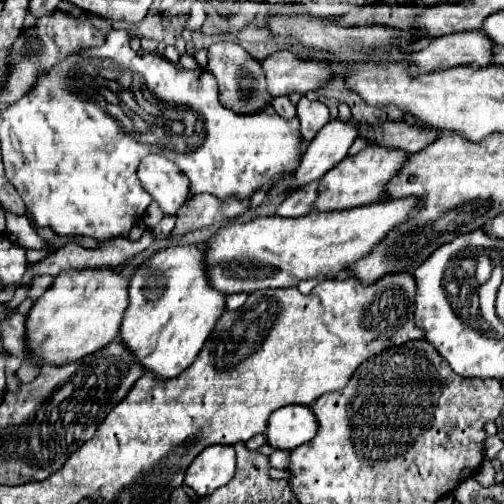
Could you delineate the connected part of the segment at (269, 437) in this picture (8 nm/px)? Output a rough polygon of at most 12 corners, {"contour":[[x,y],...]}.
{"contour":[[286,405],[270,415],[266,443],[292,451],[318,431],[310,407]]}

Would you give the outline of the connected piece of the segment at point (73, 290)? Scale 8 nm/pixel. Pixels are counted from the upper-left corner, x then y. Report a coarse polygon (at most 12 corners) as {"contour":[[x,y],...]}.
{"contour":[[68,269],[26,317],[30,359],[78,361],[118,337],[128,279]]}

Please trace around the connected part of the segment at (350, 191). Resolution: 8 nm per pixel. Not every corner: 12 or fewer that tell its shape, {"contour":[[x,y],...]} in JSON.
{"contour":[[364,147],[318,183],[316,211],[382,199],[406,153]]}

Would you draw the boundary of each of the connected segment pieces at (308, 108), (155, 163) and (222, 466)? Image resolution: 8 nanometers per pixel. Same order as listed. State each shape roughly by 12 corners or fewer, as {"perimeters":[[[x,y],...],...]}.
{"perimeters":[[[306,95],[296,105],[304,141],[330,121],[328,107]],[[162,155],[138,177],[166,215],[190,199],[186,175]],[[206,447],[184,485],[212,495],[236,471],[234,447]]]}

